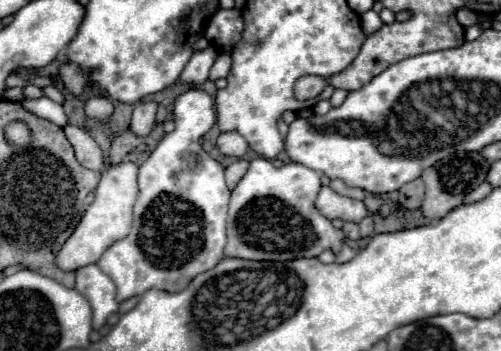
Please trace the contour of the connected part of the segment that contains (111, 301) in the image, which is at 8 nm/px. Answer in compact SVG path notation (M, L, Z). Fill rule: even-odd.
M88 264L76 270L76 290L90 302L94 330L100 330L108 316L118 312L116 286L112 284L110 276L100 272L98 264Z

